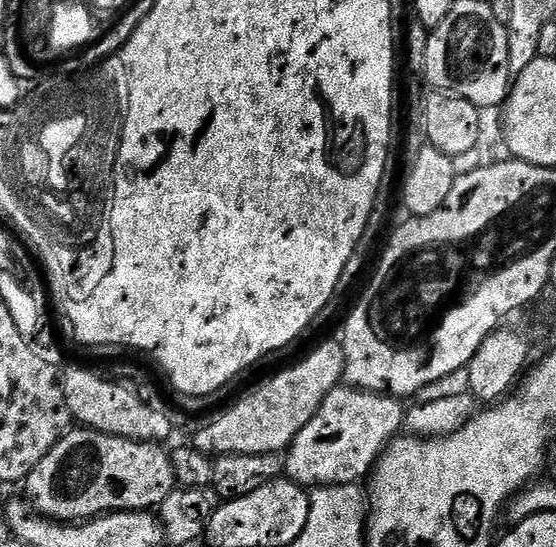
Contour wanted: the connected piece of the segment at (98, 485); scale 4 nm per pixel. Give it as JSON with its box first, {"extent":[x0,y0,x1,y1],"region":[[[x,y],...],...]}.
{"extent":[26,426,177,522],"region":[[[83,426],[69,431],[34,466],[26,481],[27,499],[33,508],[49,520],[61,522],[83,522],[97,516],[107,516],[109,512],[143,512],[159,509],[166,497],[177,487],[176,471],[171,455],[163,452],[161,445],[146,440],[127,440],[121,436],[111,436]]]}

